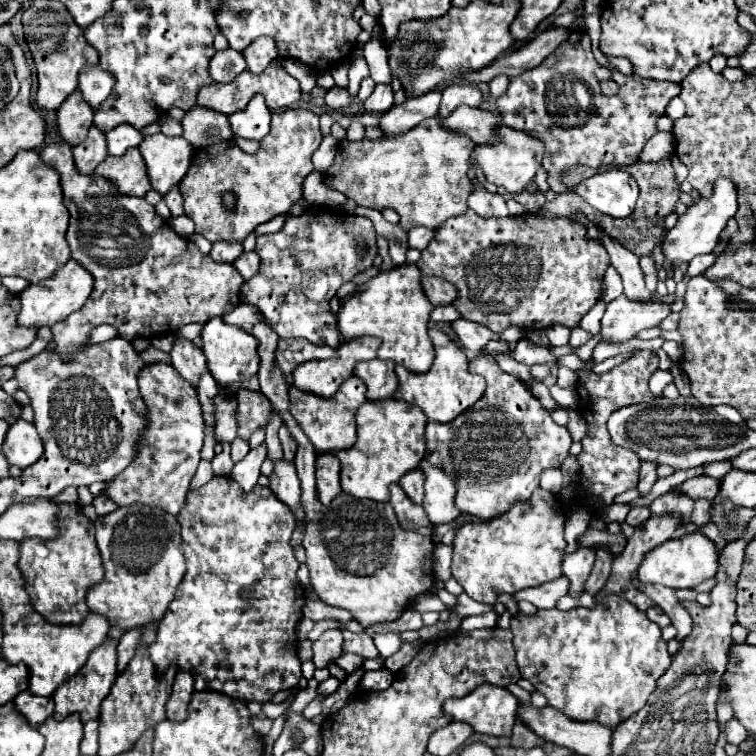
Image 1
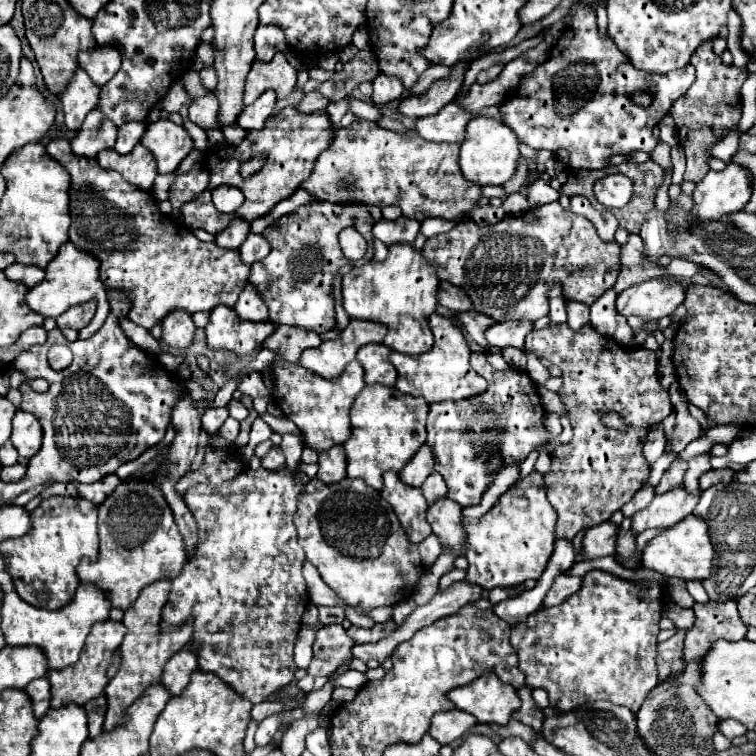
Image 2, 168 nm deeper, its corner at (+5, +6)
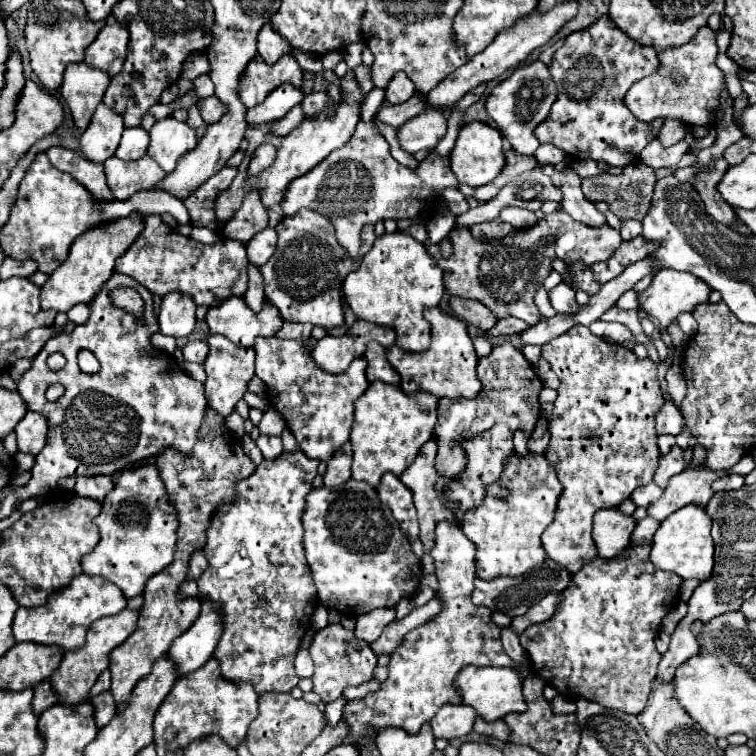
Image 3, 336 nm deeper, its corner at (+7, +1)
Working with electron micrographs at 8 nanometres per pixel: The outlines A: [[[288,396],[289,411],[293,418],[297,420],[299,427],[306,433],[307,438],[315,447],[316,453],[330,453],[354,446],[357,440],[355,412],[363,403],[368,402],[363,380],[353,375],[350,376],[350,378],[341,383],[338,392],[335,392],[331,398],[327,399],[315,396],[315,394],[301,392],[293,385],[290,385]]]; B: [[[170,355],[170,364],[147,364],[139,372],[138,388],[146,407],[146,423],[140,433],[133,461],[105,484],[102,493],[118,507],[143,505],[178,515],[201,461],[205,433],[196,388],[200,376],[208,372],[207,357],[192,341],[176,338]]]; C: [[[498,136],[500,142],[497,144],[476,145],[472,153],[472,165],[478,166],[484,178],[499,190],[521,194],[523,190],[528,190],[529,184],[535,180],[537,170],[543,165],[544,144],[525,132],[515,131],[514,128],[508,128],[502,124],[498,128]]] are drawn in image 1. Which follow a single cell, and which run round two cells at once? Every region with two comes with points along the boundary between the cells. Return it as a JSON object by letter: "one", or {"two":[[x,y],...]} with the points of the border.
{"A":"one","B":{"two":[[171,363],[171,366],[195,388]]},"C":"one"}

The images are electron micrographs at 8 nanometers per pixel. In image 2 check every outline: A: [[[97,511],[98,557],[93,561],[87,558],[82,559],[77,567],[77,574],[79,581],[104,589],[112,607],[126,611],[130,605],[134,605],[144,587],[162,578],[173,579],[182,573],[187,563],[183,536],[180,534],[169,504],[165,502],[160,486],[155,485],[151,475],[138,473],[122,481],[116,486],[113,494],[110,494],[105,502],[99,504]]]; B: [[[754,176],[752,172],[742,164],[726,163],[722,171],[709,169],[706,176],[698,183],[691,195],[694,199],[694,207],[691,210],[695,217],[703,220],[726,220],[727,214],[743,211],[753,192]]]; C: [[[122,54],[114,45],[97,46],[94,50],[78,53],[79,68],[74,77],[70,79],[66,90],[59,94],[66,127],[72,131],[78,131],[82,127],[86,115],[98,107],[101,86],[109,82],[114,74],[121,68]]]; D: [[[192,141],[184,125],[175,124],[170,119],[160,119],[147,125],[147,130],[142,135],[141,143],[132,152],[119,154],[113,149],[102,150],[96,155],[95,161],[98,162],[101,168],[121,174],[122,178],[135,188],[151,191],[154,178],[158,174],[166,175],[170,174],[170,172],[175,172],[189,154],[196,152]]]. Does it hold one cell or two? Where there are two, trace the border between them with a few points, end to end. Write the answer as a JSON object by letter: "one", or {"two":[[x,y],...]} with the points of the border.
{"A":"one","B":"one","C":{"two":[[79,67],[89,77],[100,87]]},"D":{"two":[[141,142],[153,155],[159,173]]}}

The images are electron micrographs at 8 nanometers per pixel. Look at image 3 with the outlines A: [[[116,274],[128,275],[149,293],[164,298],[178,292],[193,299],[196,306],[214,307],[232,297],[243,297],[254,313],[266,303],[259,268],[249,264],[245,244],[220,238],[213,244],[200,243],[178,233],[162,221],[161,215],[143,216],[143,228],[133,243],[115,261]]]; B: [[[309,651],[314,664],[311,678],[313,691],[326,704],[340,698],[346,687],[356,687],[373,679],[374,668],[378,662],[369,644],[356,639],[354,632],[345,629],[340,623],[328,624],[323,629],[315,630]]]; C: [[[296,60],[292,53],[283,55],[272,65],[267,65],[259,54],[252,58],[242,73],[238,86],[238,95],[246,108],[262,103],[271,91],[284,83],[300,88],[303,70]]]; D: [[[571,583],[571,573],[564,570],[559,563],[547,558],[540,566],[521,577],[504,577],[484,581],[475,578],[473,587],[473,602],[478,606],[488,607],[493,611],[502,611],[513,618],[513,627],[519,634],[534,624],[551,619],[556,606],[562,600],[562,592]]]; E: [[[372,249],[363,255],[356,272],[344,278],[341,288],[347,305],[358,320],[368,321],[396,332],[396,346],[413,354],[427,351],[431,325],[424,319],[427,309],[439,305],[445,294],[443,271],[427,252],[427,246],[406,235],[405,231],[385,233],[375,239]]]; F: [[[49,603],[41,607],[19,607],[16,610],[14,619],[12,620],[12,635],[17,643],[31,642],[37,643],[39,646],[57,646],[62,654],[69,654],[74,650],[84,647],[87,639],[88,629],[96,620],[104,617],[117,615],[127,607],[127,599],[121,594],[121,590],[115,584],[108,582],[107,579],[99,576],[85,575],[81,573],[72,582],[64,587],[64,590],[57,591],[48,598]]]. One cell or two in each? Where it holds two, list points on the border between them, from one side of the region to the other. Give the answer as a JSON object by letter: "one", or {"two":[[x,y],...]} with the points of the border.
{"A":{"two":[[249,264],[247,267],[247,286],[243,296]]},"B":"one","C":"one","D":{"two":[[560,592],[557,590],[549,591],[525,612],[513,618]]},"E":"one","F":"one"}

